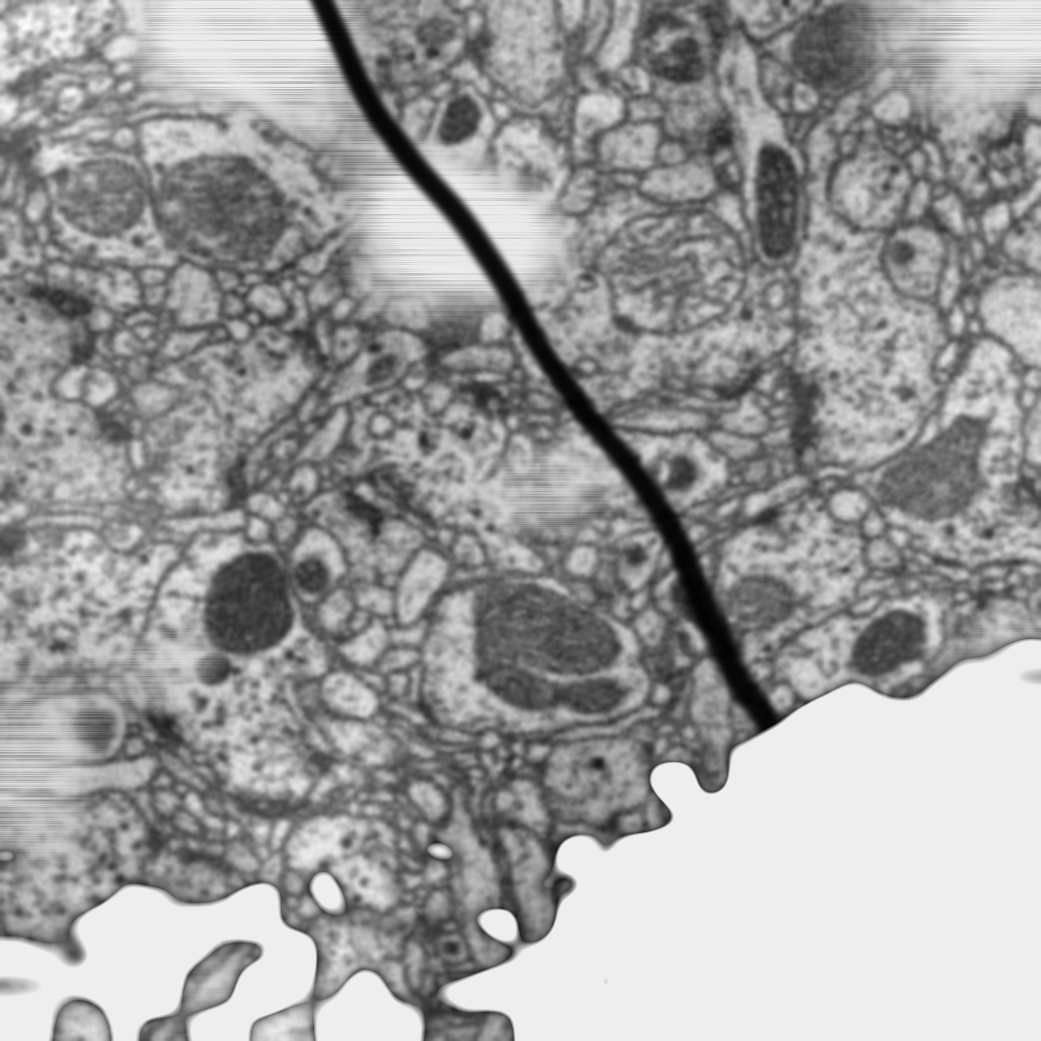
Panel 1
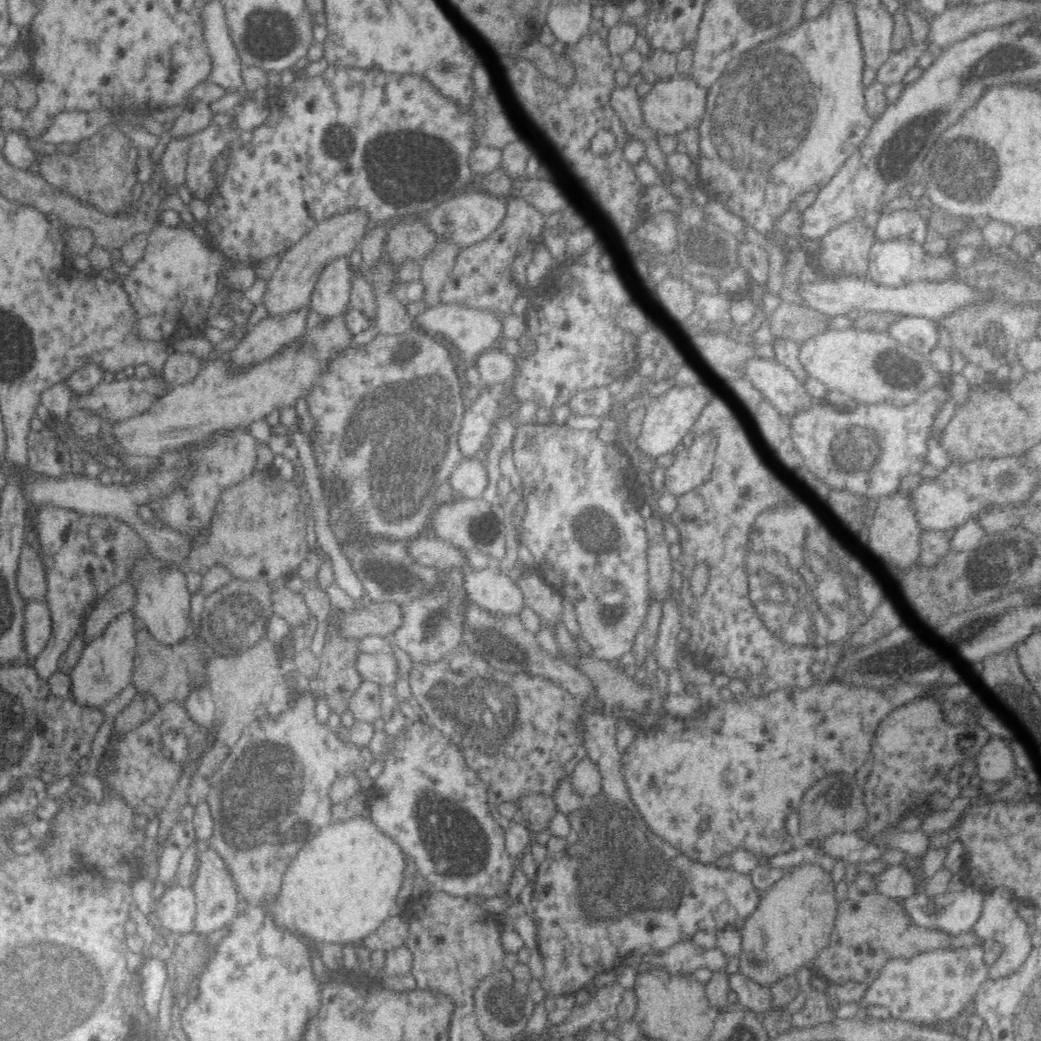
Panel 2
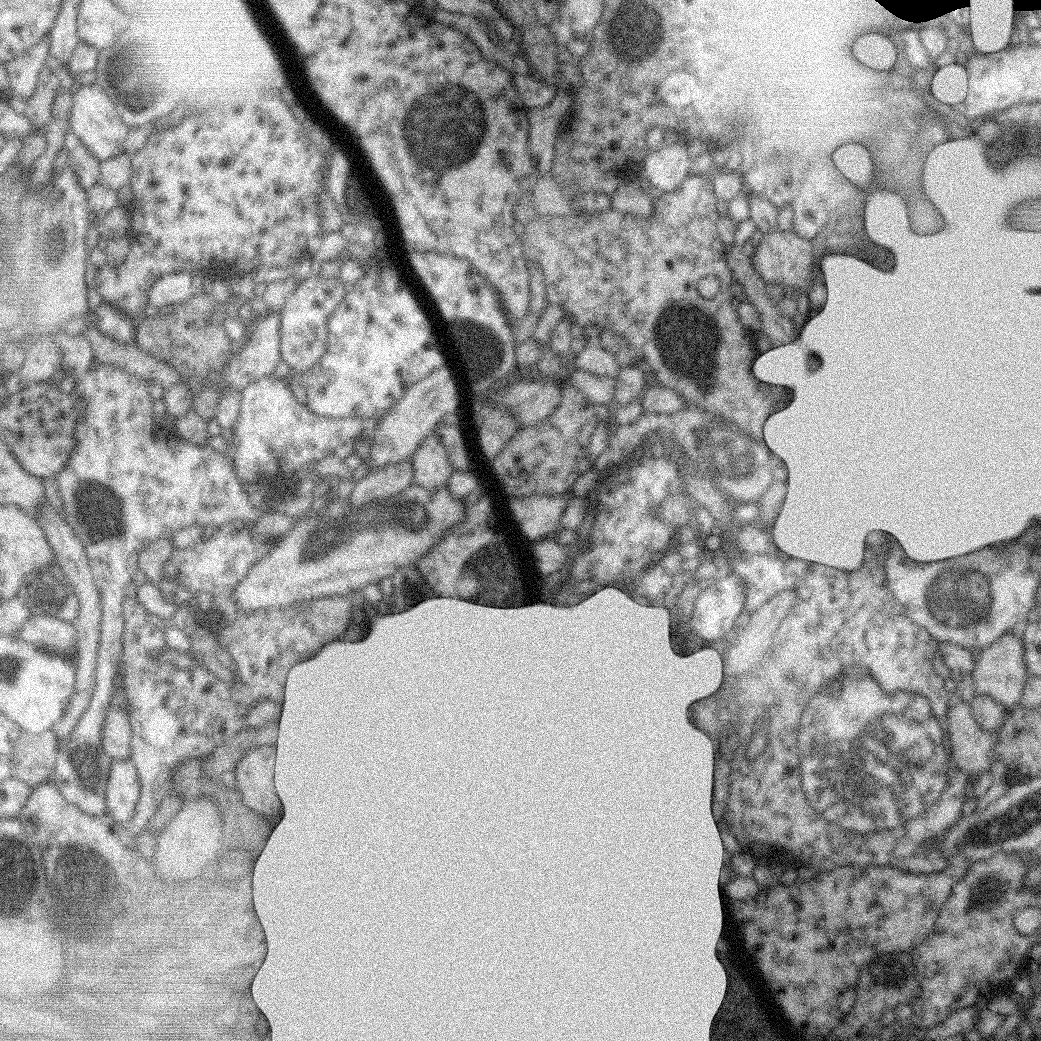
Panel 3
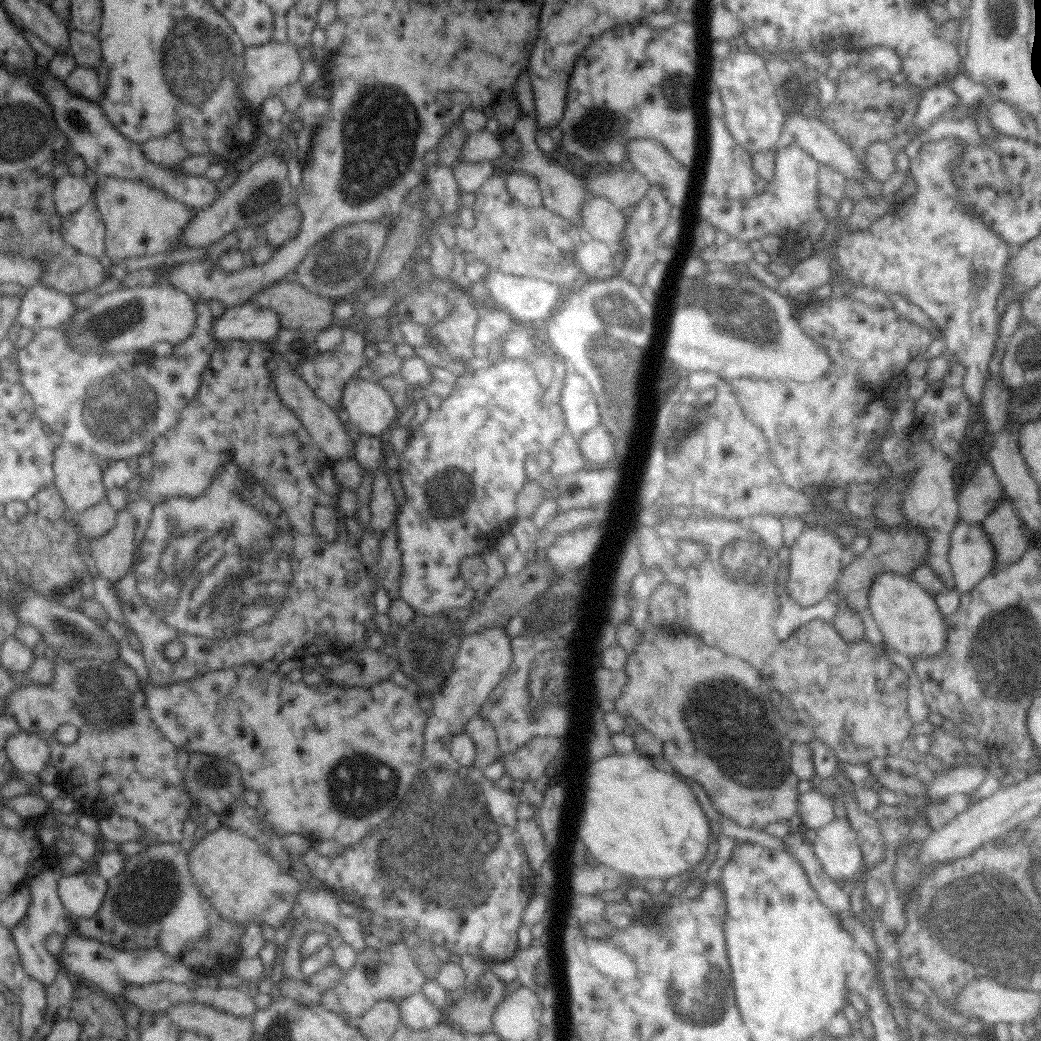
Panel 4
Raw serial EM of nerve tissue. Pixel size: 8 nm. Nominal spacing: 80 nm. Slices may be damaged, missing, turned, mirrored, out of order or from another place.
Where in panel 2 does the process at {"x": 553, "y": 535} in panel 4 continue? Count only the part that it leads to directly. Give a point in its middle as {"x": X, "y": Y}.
{"x": 428, "y": 550}

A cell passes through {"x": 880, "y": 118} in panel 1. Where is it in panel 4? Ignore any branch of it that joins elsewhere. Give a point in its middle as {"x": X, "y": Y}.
{"x": 30, "y": 754}

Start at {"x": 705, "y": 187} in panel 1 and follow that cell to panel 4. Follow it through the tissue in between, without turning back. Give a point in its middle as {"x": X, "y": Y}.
{"x": 112, "y": 552}

